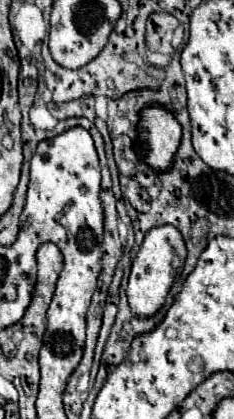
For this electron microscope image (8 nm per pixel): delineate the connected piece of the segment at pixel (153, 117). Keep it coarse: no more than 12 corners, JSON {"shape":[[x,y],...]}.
{"shape":[[163,107],[141,113],[137,153],[165,171],[181,141]]}

